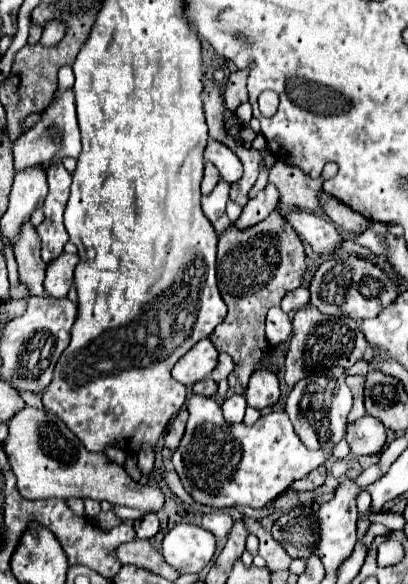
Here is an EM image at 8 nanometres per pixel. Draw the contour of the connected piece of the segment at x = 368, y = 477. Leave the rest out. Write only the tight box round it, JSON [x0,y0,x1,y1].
[356,462,382,489]

